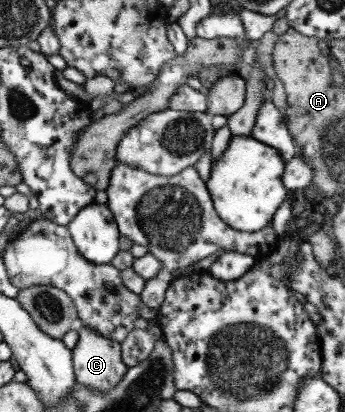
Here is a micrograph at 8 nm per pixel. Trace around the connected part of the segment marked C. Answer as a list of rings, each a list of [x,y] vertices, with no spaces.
[[[78,325],[80,340],[73,350],[77,380],[95,390],[107,392],[126,372],[121,359],[121,343],[108,340],[91,326]]]

